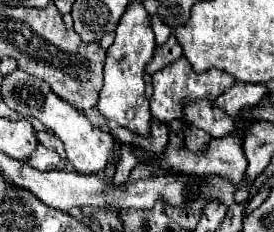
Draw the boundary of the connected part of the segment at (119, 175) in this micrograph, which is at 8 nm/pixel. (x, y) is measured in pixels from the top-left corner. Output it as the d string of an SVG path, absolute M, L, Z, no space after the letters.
M121 143L122 159L119 162L115 175L112 179L115 186L121 186L121 184L124 184L128 180L130 172L139 163L138 158L133 154L133 151L137 148L143 149L131 144Z

